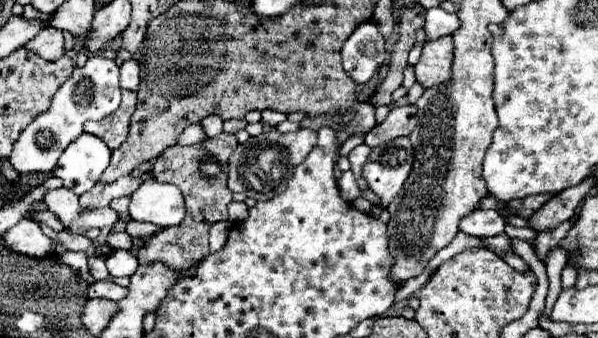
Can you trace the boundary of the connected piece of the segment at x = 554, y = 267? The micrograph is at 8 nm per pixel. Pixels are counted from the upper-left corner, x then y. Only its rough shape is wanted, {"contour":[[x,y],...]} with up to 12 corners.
{"contour":[[555,246],[547,258],[549,294],[544,313],[550,313],[561,294],[561,270],[567,252]]}

